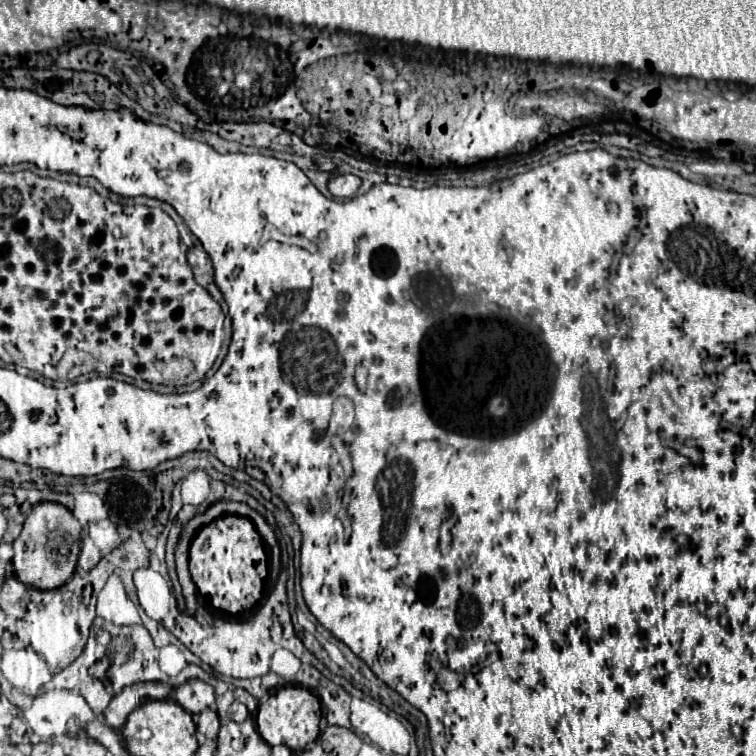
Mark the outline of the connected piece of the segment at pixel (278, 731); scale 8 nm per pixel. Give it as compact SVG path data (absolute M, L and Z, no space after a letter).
M286 685L274 695L268 697L258 709L258 731L268 745L286 745L290 751L304 751L310 743L316 741L320 735L320 721L322 721L322 705L320 699L310 693L310 689L300 685Z

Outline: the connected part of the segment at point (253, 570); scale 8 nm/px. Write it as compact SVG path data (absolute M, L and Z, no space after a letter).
M226 515L202 527L190 545L190 573L198 591L210 601L212 607L228 613L232 609L232 597L242 595L246 599L254 599L248 607L252 609L262 597L269 573L264 541L252 521L238 515Z

